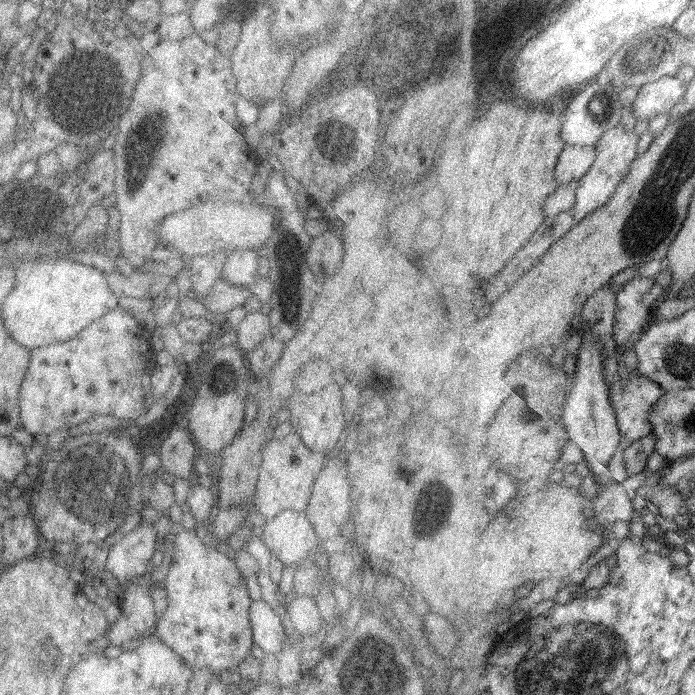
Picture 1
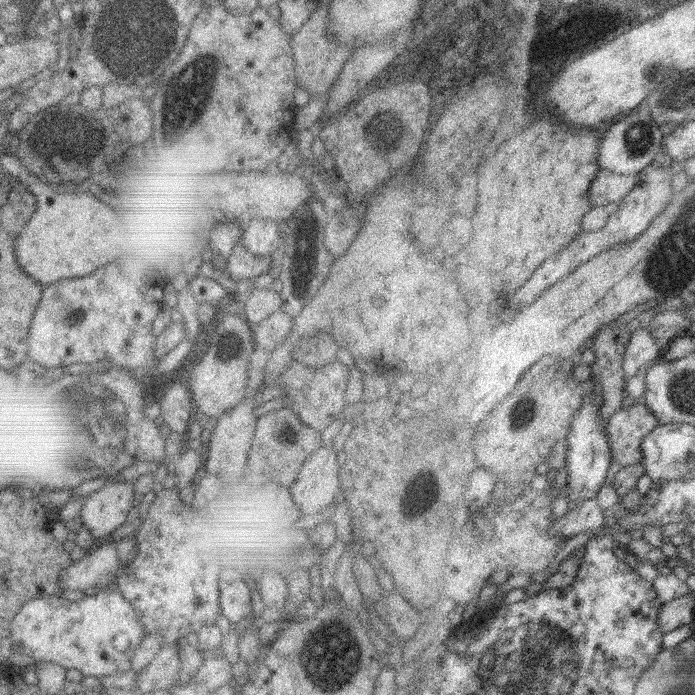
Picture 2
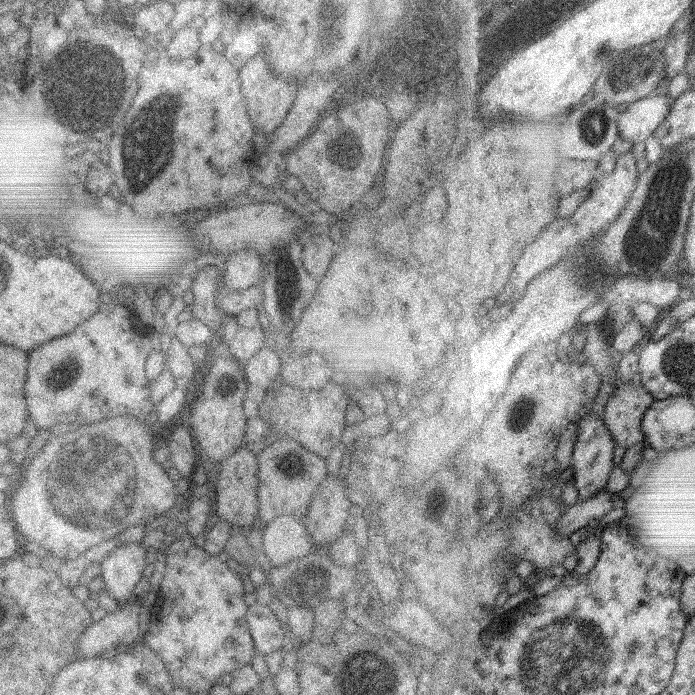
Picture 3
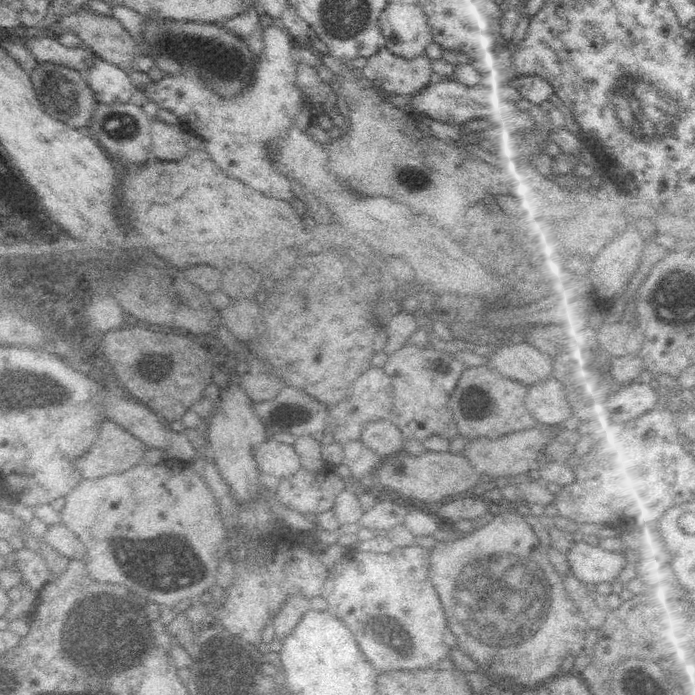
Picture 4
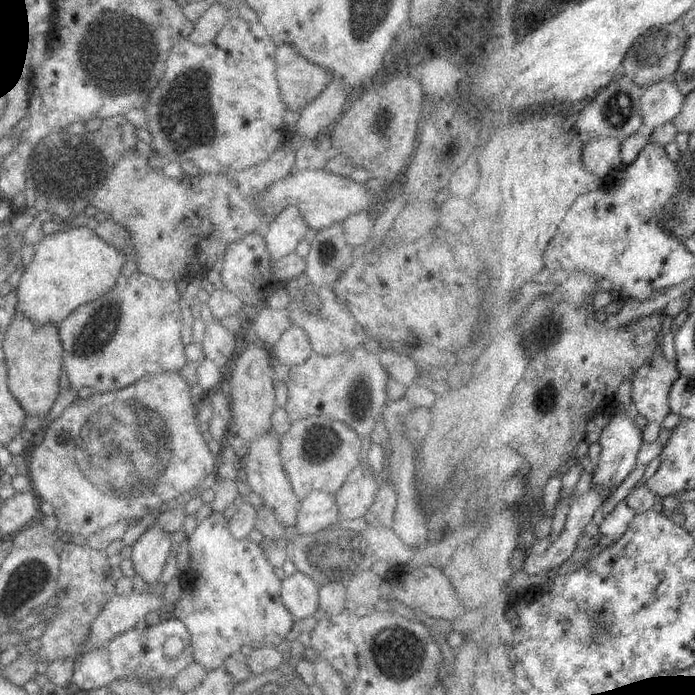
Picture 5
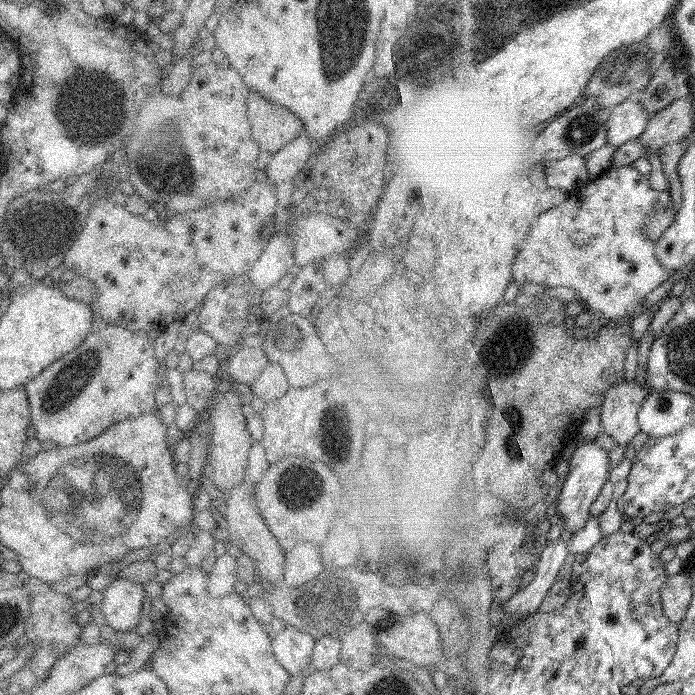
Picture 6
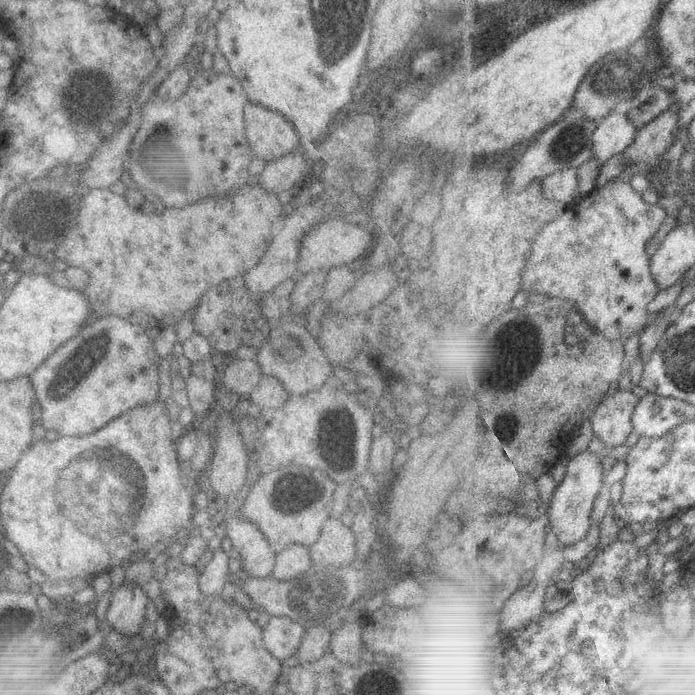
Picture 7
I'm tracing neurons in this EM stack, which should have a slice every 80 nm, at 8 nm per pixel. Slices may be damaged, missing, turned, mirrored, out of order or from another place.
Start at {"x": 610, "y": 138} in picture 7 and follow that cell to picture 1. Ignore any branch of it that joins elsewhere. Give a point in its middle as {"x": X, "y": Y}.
{"x": 663, "y": 96}

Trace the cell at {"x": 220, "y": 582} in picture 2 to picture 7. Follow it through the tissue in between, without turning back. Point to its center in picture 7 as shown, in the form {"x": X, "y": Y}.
{"x": 281, "y": 637}

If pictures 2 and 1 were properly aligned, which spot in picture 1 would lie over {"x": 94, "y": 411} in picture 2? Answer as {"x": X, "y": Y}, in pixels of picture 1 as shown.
{"x": 102, "y": 468}

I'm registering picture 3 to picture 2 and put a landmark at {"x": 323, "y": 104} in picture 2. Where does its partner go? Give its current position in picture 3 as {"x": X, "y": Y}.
{"x": 280, "y": 130}

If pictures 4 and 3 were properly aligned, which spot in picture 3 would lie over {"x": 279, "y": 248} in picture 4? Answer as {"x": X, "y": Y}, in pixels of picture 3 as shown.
{"x": 458, "y": 284}

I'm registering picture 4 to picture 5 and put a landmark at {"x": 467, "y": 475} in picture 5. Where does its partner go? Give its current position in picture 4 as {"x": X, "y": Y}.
{"x": 502, "y": 253}

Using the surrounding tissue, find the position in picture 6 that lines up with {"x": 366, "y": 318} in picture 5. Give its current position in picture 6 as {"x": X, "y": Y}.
{"x": 339, "y": 351}

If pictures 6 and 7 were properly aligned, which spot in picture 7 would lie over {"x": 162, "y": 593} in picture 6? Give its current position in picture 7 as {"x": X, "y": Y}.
{"x": 163, "y": 588}

